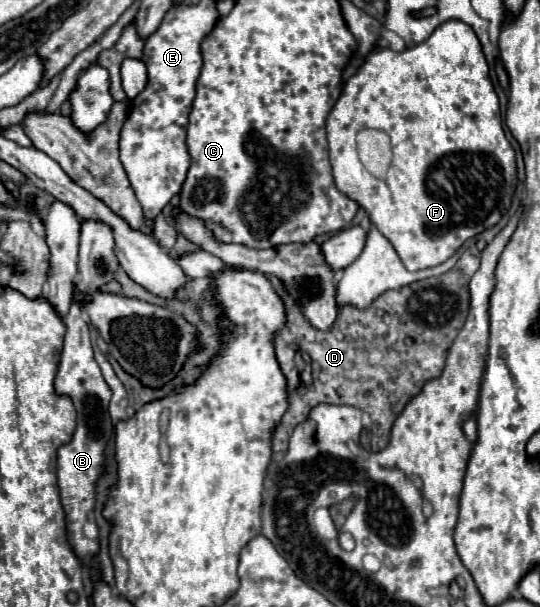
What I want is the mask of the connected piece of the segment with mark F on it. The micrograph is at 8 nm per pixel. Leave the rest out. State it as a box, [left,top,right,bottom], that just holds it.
[327,20,517,272]

